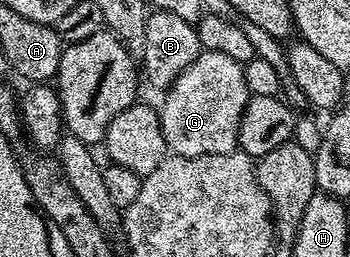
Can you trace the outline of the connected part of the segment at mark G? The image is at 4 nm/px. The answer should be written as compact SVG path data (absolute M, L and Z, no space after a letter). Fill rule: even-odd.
M202 50L199 57L164 92L165 104L160 104L161 128L166 148L172 154L183 157L203 157L204 155L222 155L238 150L239 123L243 121L243 111L249 100L249 90L245 80L245 68L231 61L223 53Z

